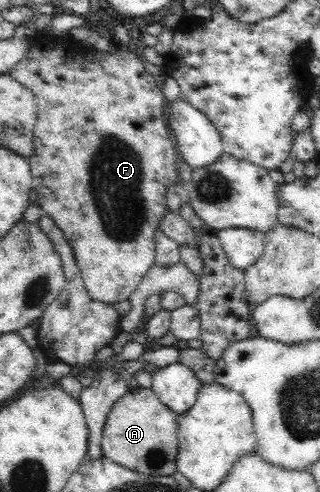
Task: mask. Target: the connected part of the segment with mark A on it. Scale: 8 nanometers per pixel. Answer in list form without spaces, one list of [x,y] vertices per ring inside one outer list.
[[[134,385],[116,404],[104,424],[103,456],[133,472],[152,476],[170,476],[177,471],[177,414],[162,404],[152,389]]]

